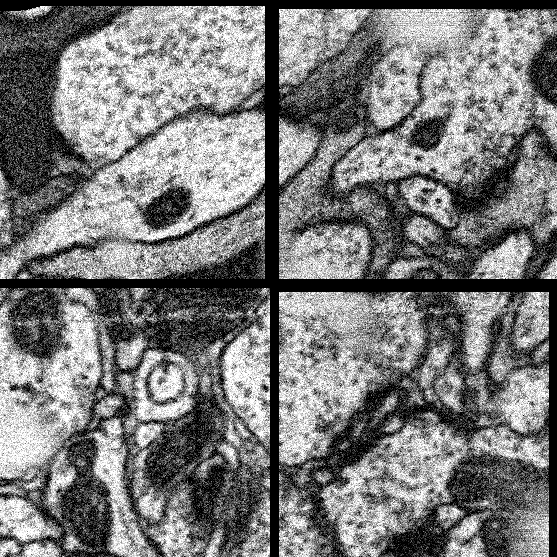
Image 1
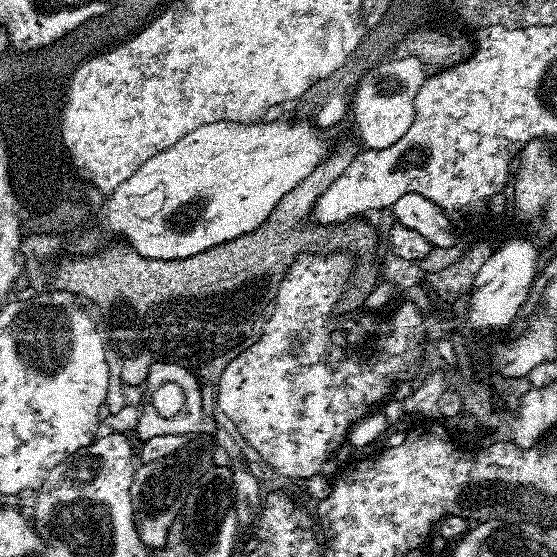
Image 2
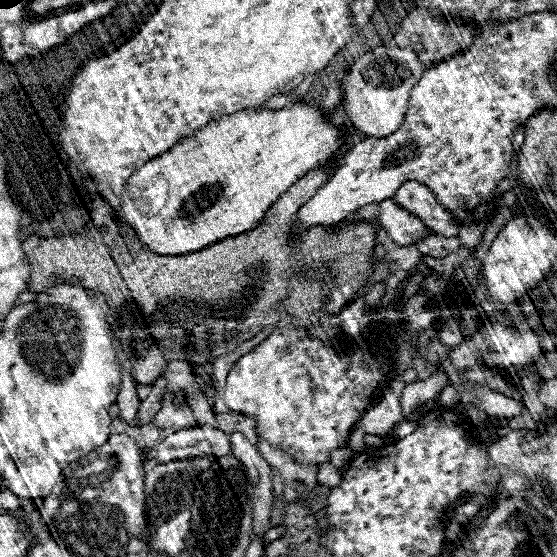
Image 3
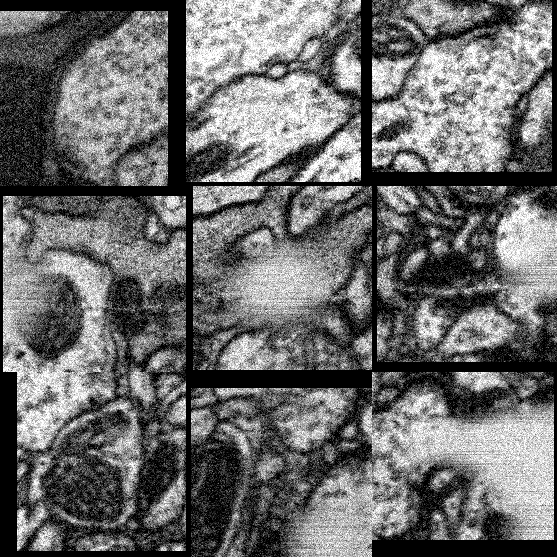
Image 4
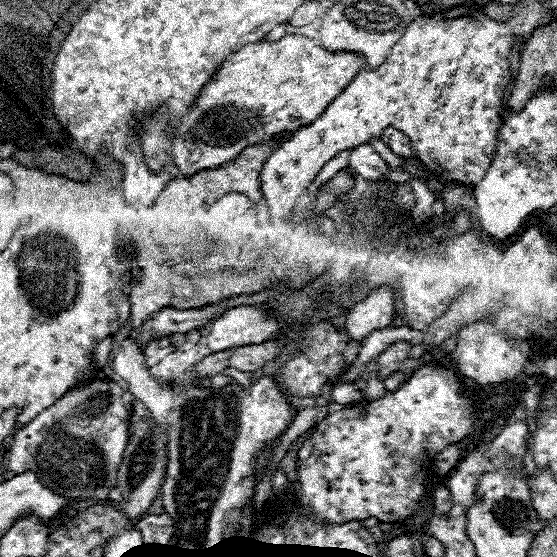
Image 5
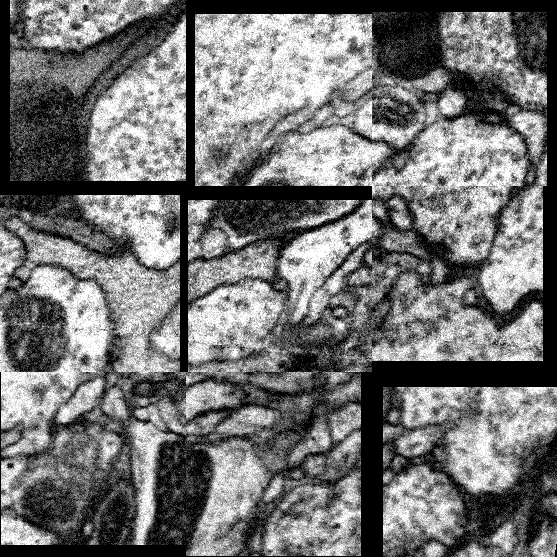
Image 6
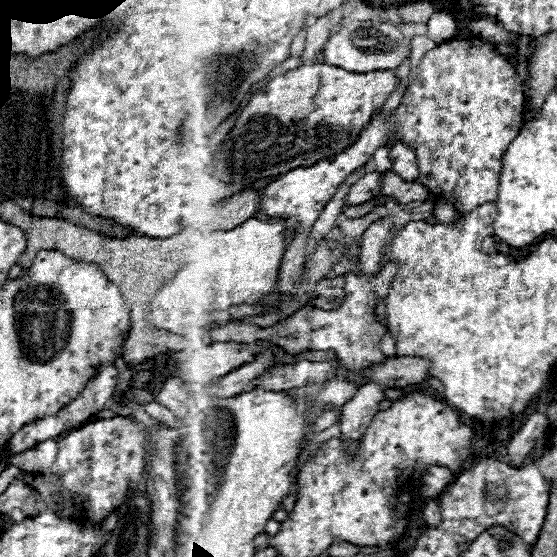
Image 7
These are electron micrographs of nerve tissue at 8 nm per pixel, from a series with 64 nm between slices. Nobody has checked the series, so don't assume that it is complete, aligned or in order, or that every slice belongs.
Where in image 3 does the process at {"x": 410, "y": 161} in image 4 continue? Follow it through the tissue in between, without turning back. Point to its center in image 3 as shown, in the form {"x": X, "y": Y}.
{"x": 412, "y": 196}

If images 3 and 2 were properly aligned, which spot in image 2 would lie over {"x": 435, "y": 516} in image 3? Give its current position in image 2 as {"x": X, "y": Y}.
{"x": 420, "y": 528}

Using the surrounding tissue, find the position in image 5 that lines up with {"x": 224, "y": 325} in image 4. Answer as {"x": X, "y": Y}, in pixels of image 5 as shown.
{"x": 221, "y": 293}

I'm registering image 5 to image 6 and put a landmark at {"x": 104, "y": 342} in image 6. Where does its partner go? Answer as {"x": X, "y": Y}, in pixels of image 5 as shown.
{"x": 117, "y": 277}

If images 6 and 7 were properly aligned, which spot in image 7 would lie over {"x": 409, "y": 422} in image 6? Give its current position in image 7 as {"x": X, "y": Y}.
{"x": 407, "y": 349}

